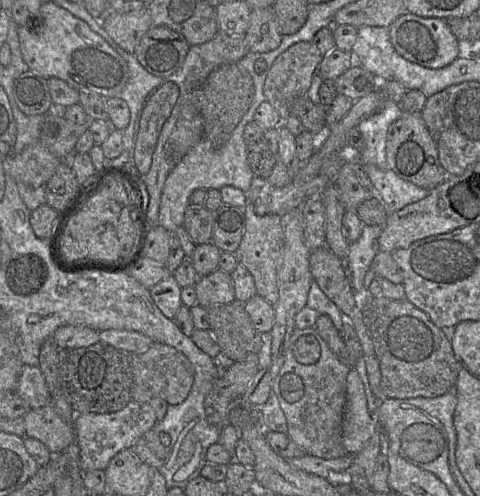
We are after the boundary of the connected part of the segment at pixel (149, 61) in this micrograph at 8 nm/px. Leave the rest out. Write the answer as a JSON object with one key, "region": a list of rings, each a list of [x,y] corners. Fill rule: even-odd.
{"region":[[[153,26],[140,40],[134,56],[149,73],[167,77],[180,69],[190,47],[183,35]]]}

